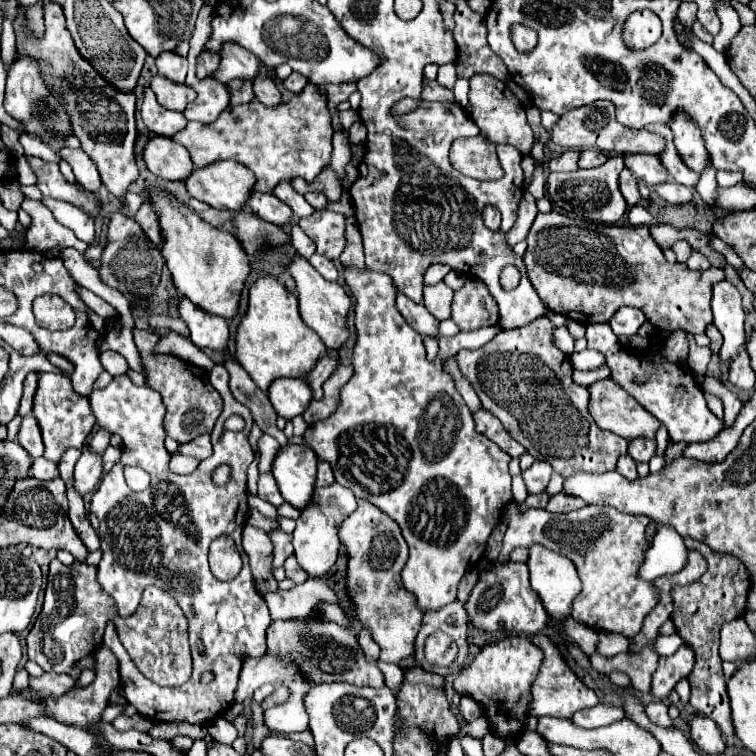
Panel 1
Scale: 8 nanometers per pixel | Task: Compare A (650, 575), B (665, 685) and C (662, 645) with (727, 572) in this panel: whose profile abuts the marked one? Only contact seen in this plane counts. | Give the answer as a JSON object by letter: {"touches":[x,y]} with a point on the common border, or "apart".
{"A":{"touches":[685,544]},"B":{"touches":[694,657]},"C":{"touches":[679,637]}}

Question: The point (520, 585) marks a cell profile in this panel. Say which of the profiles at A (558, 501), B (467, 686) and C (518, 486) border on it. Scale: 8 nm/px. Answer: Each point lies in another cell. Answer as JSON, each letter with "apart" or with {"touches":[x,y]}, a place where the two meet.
{"A":"apart","B":{"touches":[516,634]},"C":"apart"}

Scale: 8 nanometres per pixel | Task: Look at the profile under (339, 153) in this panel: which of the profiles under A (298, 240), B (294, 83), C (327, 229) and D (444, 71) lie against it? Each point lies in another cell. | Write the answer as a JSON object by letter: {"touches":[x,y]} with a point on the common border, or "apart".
{"A":"apart","B":"apart","C":"apart","D":"apart"}

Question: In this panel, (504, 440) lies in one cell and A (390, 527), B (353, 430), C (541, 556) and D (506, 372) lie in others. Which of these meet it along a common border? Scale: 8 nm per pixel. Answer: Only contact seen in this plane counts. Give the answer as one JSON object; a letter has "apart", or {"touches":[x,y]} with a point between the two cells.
{"A":"apart","B":{"touches":[488,437]},"C":"apart","D":{"touches":[504,427]}}

